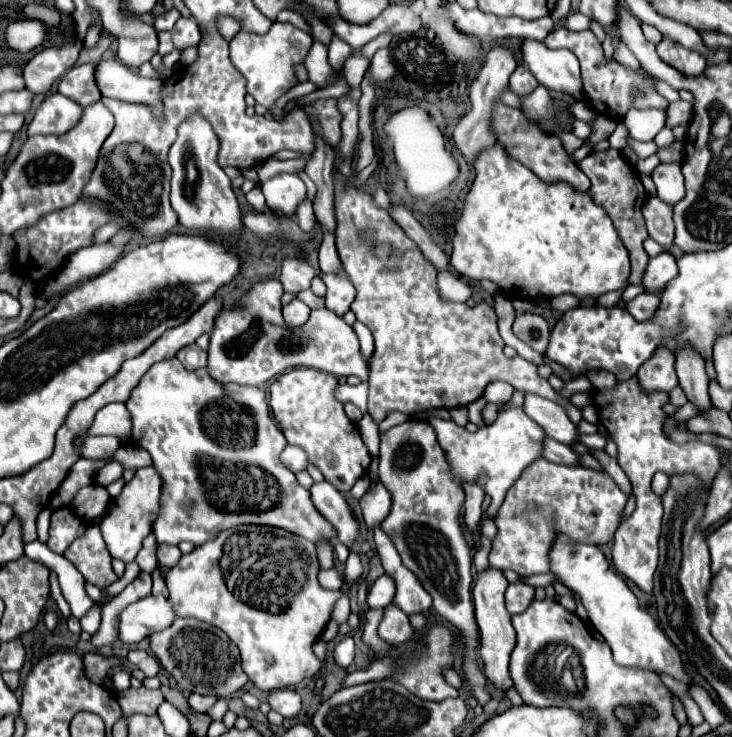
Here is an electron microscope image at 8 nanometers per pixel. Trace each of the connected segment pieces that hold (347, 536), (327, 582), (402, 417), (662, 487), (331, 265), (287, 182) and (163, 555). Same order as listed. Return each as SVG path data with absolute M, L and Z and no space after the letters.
M318 482L310 488L310 496L316 510L336 528L338 540L350 548L360 532L360 526L340 492L328 482Z
M332 566L328 570L320 570L318 580L328 590L342 590L342 586L344 586L344 576L336 570L336 566Z
M391 412L381 423L379 423L379 431L383 433L384 431L390 429L393 426L402 424L409 419L409 415L401 412Z
M658 472L652 480L652 490L658 494L658 496L664 496L664 492L668 490L668 484L670 484L670 478L662 472Z
M318 224L324 240L322 240L322 246L318 250L318 264L320 264L320 270L322 272L338 272L340 270L340 258L338 258L338 252L336 252L336 246L334 246L334 236L332 232L328 232L326 228L322 228L322 224Z
M278 174L262 184L266 204L272 212L294 216L298 204L306 200L306 186L296 174Z
M158 544L157 559L158 563L162 566L172 568L179 561L181 555L178 546Z

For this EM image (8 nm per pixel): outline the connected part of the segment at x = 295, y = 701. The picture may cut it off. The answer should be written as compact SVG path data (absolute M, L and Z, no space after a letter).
M274 690L268 696L272 710L282 714L284 718L292 718L300 712L300 696L294 690Z

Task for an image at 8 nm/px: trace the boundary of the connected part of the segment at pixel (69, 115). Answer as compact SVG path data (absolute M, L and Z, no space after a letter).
M54 92L46 96L34 112L32 122L28 124L28 134L62 134L72 128L82 114L82 108L68 100L66 96Z

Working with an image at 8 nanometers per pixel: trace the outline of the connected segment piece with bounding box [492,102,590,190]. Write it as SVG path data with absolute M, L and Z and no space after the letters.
M498 102L496 108L492 110L492 132L496 136L496 142L504 146L508 156L512 156L514 160L518 160L520 164L530 168L540 180L544 180L544 182L564 180L564 182L572 184L576 190L588 190L590 188L588 176L584 172L580 172L576 168L576 164L570 160L560 138L558 136L544 136L536 126L532 126L522 116L522 112L518 108L510 108L510 106Z

